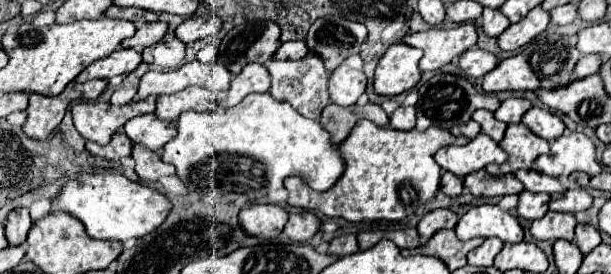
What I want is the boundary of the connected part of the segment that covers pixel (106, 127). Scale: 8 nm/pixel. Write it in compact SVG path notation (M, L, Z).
M147 97L139 103L129 103L123 107L101 103L101 101L83 101L73 105L73 123L75 129L87 139L99 145L107 145L113 133L123 127L129 119L155 111L155 97Z

